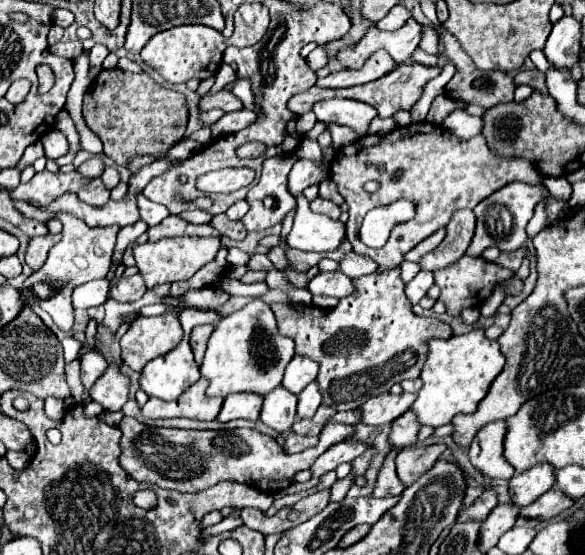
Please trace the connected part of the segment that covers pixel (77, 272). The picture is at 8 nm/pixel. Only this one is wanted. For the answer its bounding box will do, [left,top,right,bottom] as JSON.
[22,212,120,332]

